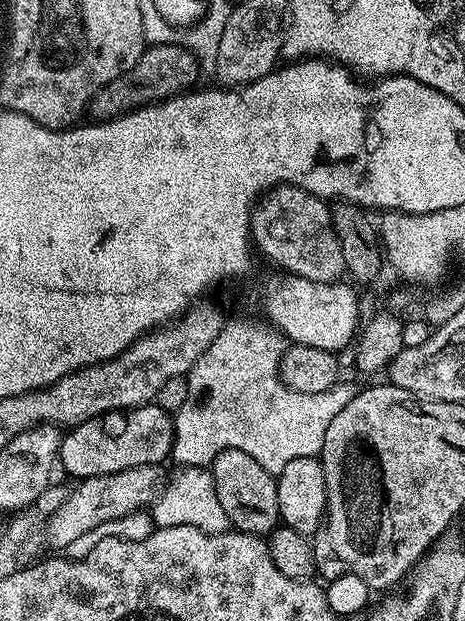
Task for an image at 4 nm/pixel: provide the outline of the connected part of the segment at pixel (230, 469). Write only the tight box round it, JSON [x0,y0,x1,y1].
[209,448,280,536]

